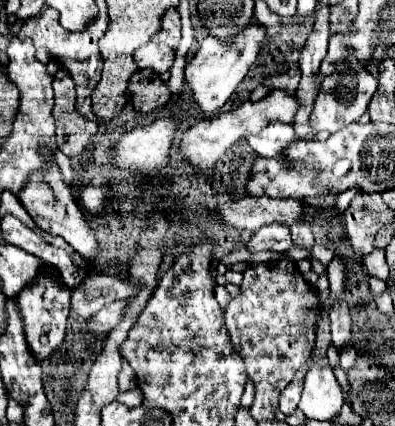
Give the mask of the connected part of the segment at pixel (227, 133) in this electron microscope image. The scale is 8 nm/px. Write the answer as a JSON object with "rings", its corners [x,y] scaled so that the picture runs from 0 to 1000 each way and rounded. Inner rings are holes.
{"rings":[[[691,211],[681,216],[666,235],[656,239],[610,239],[600,258],[590,263],[565,263],[554,268],[549,277],[539,282],[509,282],[499,291],[489,291],[473,310],[458,315],[458,352],[473,362],[473,371],[484,376],[484,385],[494,394],[534,394],[549,371],[559,362],[570,362],[575,347],[595,343],[605,329],[615,329],[630,310],[651,310],[661,300],[671,300],[671,286],[681,291],[681,282],[711,282],[711,286],[742,286],[742,272],[757,254],[757,239],[752,239],[752,225],[732,225],[727,211]]]}

